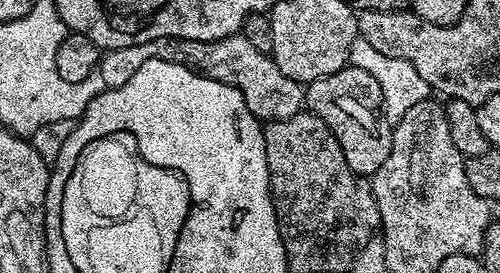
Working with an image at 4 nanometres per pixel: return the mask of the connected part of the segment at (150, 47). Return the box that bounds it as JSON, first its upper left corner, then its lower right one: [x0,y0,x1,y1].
[96,36,304,122]

